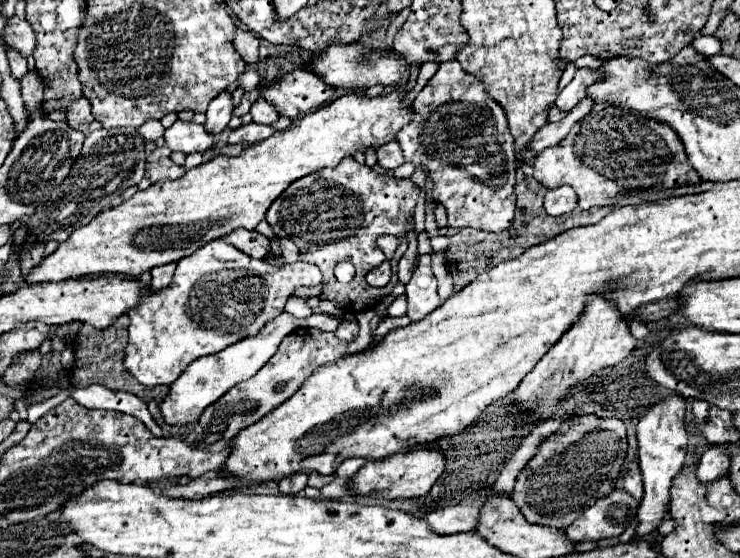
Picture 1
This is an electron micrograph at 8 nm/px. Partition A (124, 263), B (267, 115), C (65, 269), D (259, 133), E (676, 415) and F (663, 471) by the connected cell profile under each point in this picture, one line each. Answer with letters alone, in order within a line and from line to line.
A C
B
D
E F

